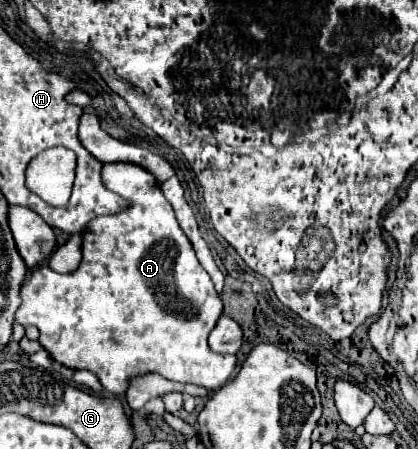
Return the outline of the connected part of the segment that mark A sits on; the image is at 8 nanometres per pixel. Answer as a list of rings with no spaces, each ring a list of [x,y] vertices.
[[[130,162],[104,164],[102,182],[109,190],[130,200],[132,208],[116,216],[98,216],[86,224],[82,234],[82,262],[74,272],[60,274],[40,264],[20,288],[22,302],[16,310],[16,322],[22,326],[34,324],[40,330],[38,342],[56,362],[72,370],[96,374],[102,388],[114,396],[124,396],[132,378],[150,372],[174,382],[190,382],[208,390],[218,390],[228,382],[236,366],[236,356],[216,354],[208,346],[208,334],[222,314],[222,300],[208,272],[200,266],[170,202],[164,198],[156,178]]]

